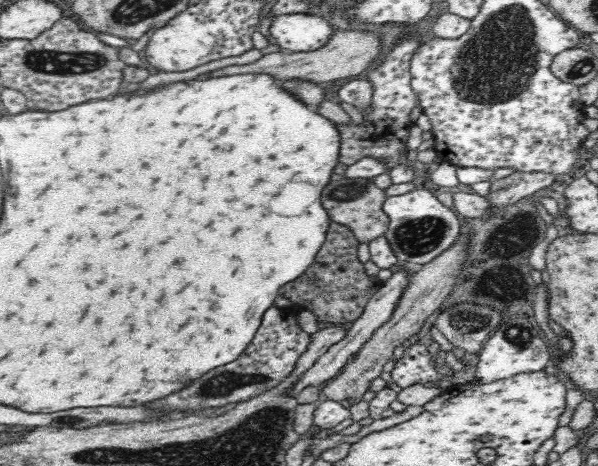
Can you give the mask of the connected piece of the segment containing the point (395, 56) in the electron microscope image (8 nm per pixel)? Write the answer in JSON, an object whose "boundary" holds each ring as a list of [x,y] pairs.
{"boundary":[[[404,35],[392,49],[386,53],[380,61],[384,61],[367,72],[365,79],[371,83],[372,97],[371,104],[360,110],[363,123],[356,124],[350,122],[347,125],[335,123],[340,134],[340,157],[339,162],[344,165],[352,165],[364,157],[380,159],[385,163],[388,171],[398,167],[400,153],[407,149],[408,131],[413,122],[410,120],[410,113],[416,105],[417,97],[411,86],[411,59],[416,49],[421,47],[419,38],[416,35]]]}

